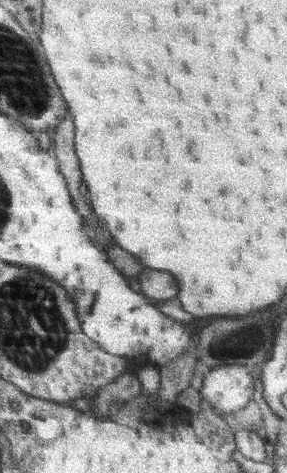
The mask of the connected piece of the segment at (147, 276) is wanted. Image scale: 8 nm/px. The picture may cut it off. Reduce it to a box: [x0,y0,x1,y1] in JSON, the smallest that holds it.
[139,266,179,303]

